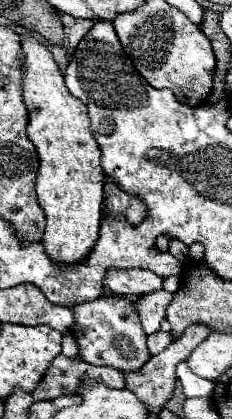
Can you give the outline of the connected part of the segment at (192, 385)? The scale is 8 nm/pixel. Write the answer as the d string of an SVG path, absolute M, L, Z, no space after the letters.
M182 361L178 365L176 375L178 375L178 381L182 383L182 391L184 391L186 397L202 397L204 393L212 393L212 389L214 389L214 383L212 381L200 379L198 375L190 373L186 361Z

